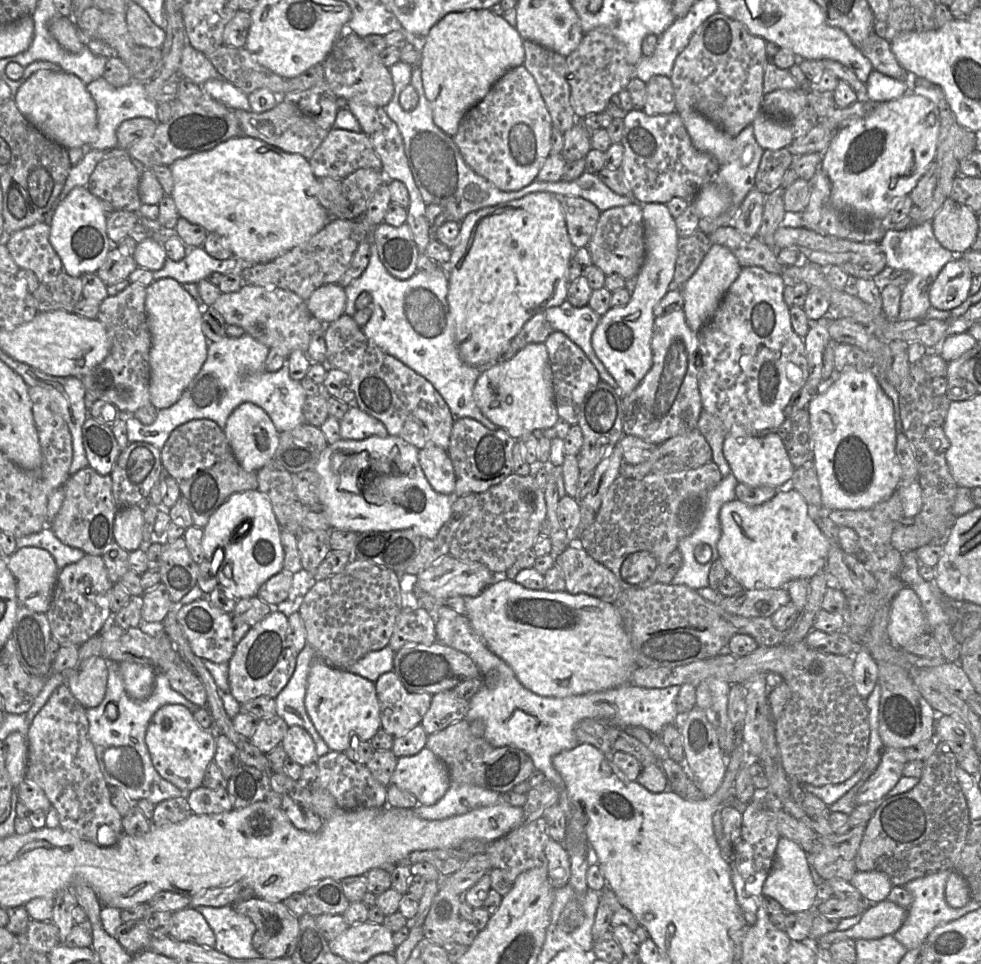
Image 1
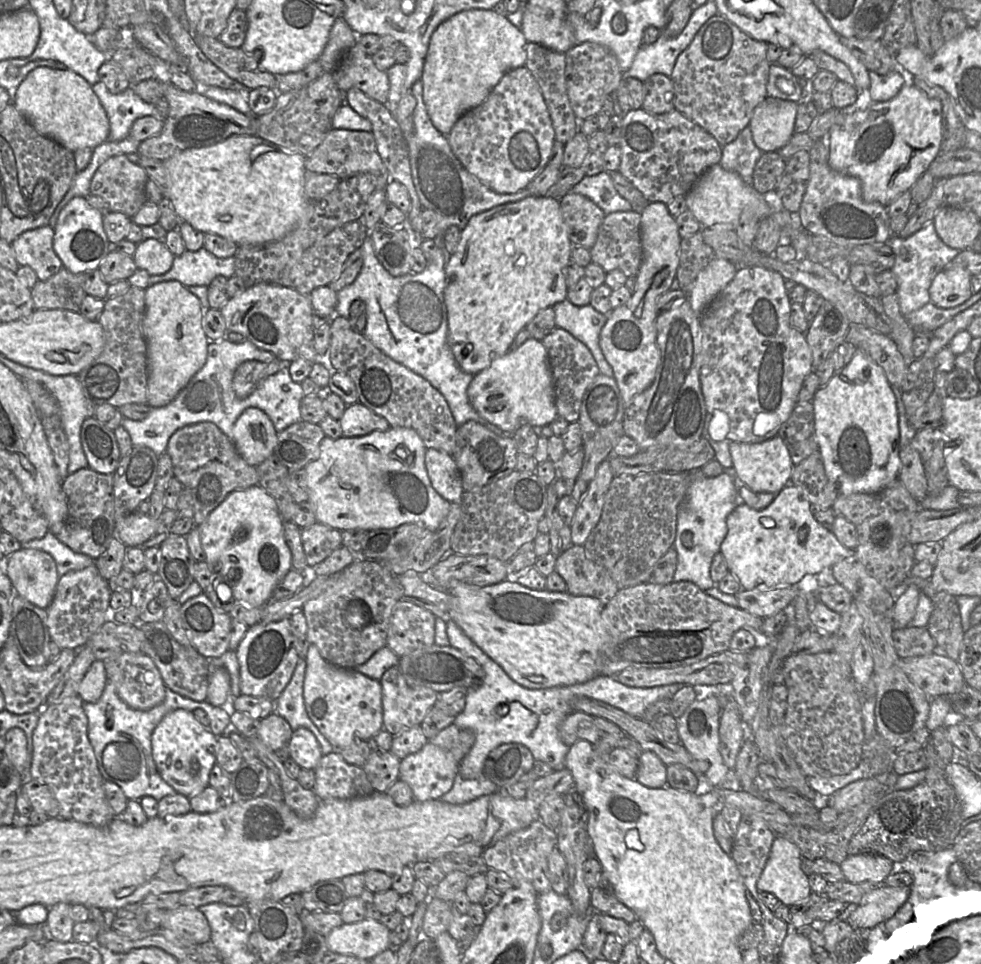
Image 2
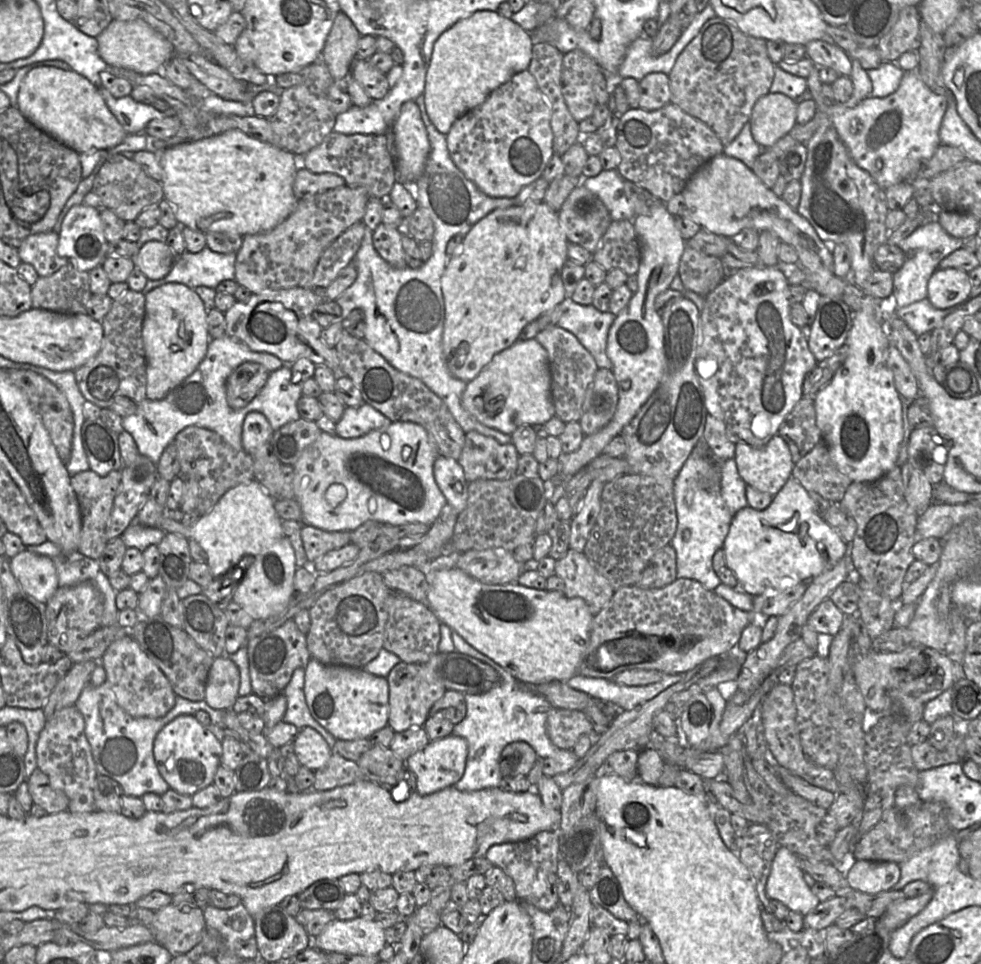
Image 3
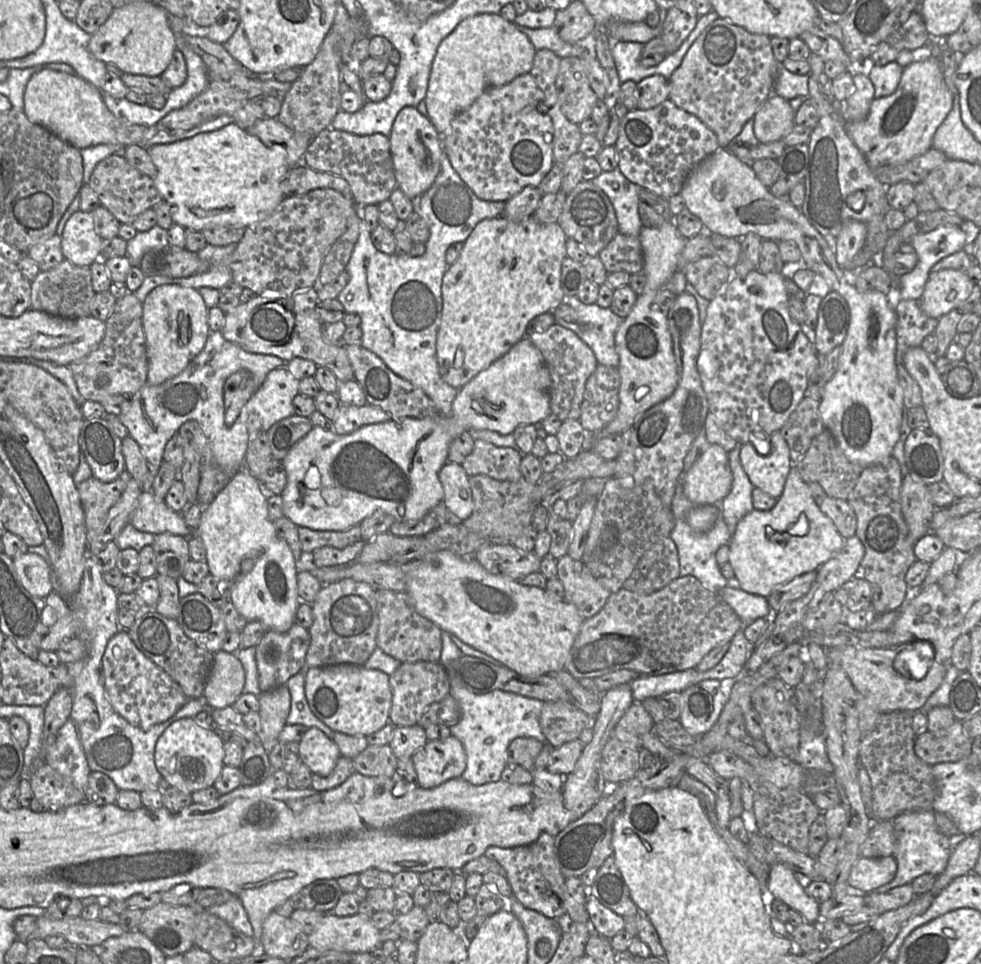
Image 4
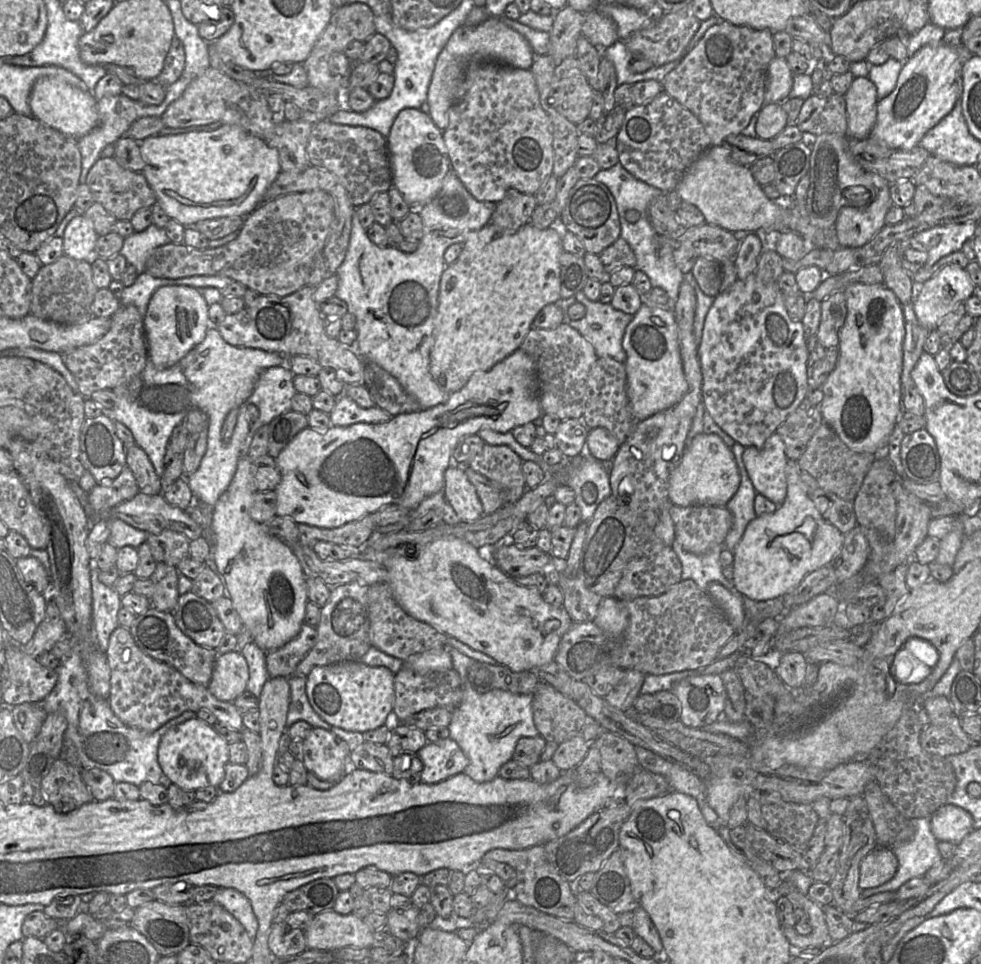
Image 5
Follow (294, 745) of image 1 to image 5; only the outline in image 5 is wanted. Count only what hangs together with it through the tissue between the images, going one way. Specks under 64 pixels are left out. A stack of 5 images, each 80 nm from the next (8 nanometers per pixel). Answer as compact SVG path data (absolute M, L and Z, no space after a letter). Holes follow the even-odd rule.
M312 728L303 741L303 763L323 781L339 782L349 772L351 751L345 741L322 728Z

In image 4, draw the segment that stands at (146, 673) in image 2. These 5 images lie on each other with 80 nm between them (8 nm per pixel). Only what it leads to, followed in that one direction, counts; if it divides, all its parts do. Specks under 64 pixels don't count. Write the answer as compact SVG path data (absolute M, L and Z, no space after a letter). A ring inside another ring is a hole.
M120 629L108 642L107 646L106 646L106 649L105 649L105 652L103 654L103 657L102 657L102 675L104 677L104 687L105 687L105 690L106 690L106 693L107 693L107 697L108 697L108 700L112 706L112 708L114 709L114 711L116 713L118 713L120 716L122 716L126 721L128 721L130 724L134 725L134 726L137 726L143 730L148 730L149 728L151 728L153 725L156 725L156 724L159 724L159 723L162 723L164 721L166 721L167 719L169 719L170 717L172 717L186 702L187 700L189 699L197 699L197 698L188 698L184 692L182 691L181 687L163 670L161 669L160 667L158 667L154 662L152 662L148 657L146 657L135 645L135 643L132 641L132 639L130 638L129 634L128 634L128 631L126 629Z

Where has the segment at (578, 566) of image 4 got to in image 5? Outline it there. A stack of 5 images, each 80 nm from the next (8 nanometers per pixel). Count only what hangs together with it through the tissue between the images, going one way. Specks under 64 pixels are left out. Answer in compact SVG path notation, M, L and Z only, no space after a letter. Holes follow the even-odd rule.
M561 572L558 586L563 593L563 607L573 623L593 622L603 597L592 592L577 576Z

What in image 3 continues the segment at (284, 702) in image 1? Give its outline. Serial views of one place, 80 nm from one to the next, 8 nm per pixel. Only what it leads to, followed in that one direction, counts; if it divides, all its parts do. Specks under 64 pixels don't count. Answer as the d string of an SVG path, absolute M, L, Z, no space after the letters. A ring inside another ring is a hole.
M299 667L292 673L291 679L282 691L287 699L287 709L283 720L299 729L311 727L316 730L334 749L336 739L322 727L311 715L304 695L305 669Z

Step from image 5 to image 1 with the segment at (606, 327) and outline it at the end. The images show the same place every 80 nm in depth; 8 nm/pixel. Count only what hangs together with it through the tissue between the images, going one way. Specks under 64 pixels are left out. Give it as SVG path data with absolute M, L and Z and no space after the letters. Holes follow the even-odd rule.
M567 299L562 305L545 310L544 315L554 331L564 333L583 350L597 369L600 379L620 393L618 383L597 357L591 344L592 334L601 316L589 305L574 307Z

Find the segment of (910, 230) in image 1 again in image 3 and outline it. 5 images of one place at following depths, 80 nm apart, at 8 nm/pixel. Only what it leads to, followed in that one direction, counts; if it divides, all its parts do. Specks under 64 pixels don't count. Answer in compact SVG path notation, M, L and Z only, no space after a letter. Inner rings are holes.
M929 221L917 228L900 247L905 255L902 267L893 273L893 293L889 301L895 308L908 306L927 298L927 285L932 274L938 269L939 263L954 251L963 248L965 239L949 235L937 221Z

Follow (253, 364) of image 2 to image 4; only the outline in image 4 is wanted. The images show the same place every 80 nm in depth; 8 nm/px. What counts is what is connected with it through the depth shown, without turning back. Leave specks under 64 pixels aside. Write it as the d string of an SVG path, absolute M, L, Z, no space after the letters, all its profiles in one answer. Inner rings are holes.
M240 369L226 379L223 386L223 396L224 421L227 427L235 423L241 409L256 390L253 376L246 369Z

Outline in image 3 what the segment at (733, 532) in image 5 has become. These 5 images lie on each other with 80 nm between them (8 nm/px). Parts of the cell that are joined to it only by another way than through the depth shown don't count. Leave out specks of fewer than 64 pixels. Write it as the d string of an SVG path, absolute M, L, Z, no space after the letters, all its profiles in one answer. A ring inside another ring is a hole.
M734 458L721 463L721 495L732 516L748 506L746 486L738 473Z

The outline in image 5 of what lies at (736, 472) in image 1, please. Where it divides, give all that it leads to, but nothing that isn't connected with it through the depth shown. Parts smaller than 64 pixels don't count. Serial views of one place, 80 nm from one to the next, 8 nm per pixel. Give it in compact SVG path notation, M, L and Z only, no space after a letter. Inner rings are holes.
M777 432L771 434L762 448L744 449L743 463L757 494L781 505L787 494L785 445Z

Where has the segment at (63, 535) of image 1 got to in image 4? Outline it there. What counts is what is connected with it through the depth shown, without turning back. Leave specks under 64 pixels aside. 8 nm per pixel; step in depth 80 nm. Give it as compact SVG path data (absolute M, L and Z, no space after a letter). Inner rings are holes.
M124 470L115 480L111 482L102 482L94 476L91 476L89 479L76 486L82 503L82 508L85 513L87 550L89 550L89 546L92 541L97 537L100 528L107 517L108 511L119 500L131 478L132 476L130 473Z

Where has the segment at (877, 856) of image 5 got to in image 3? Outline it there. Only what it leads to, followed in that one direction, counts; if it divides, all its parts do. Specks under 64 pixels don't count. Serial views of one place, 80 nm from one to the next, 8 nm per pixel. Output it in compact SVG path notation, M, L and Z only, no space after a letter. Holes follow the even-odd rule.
M851 859L848 864L838 864L846 877L847 886L855 891L876 894L888 891L900 879L900 865L888 861Z

